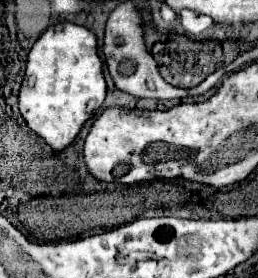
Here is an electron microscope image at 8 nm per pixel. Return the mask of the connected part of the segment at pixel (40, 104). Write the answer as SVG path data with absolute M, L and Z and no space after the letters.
M63 21L49 27L29 51L25 77L19 89L19 111L31 131L53 151L63 151L103 105L105 93L107 85L95 35L81 25Z

